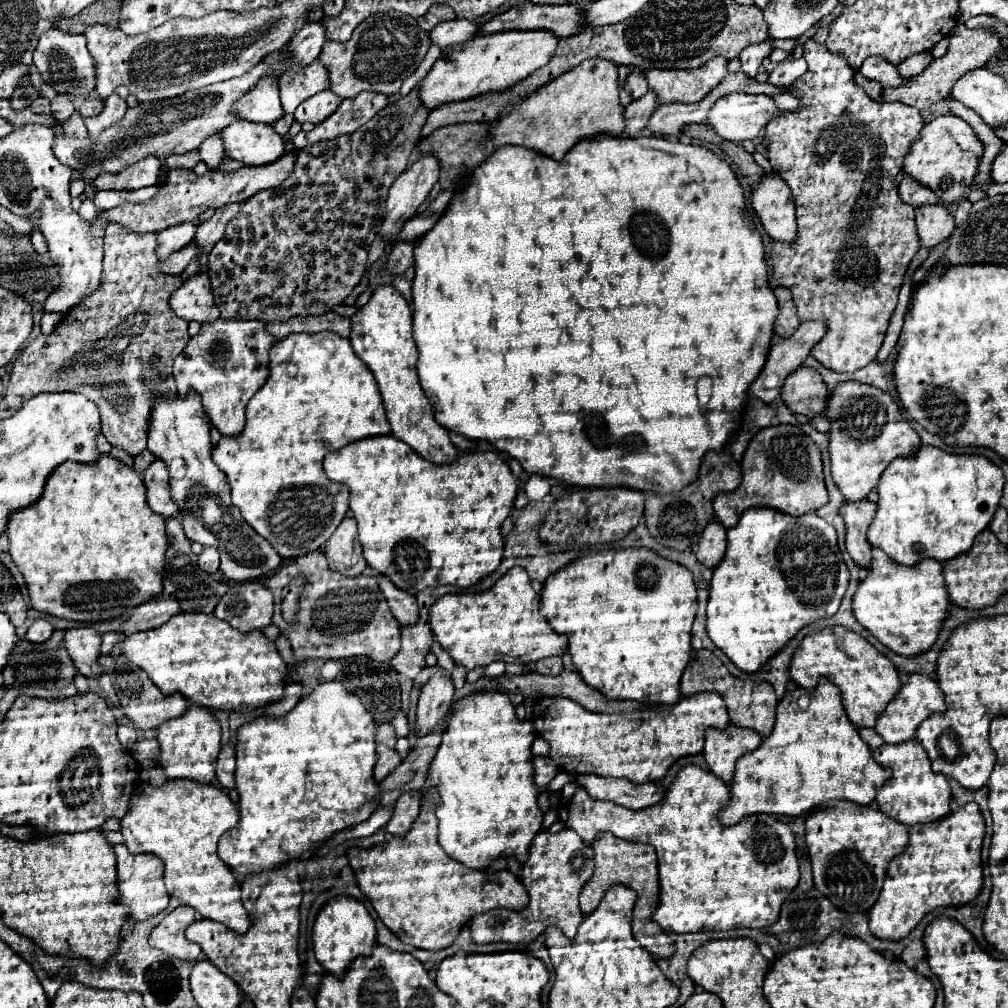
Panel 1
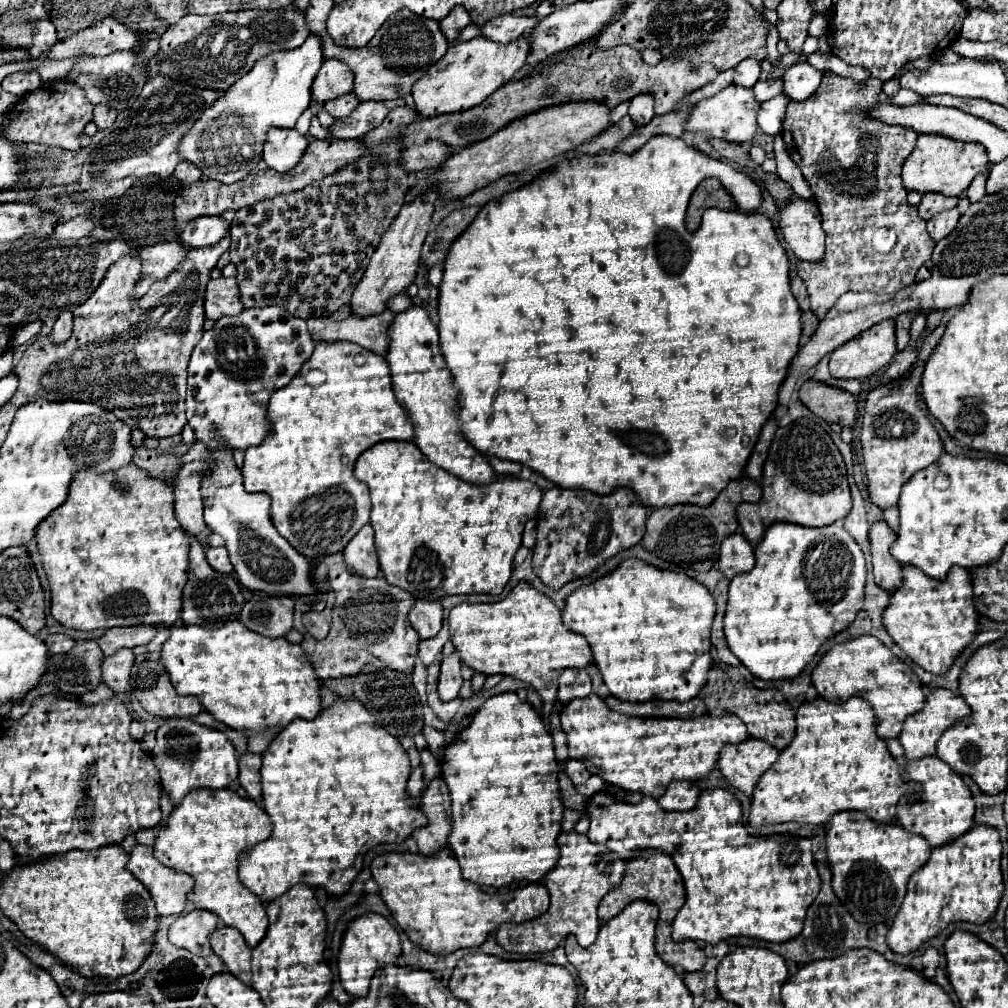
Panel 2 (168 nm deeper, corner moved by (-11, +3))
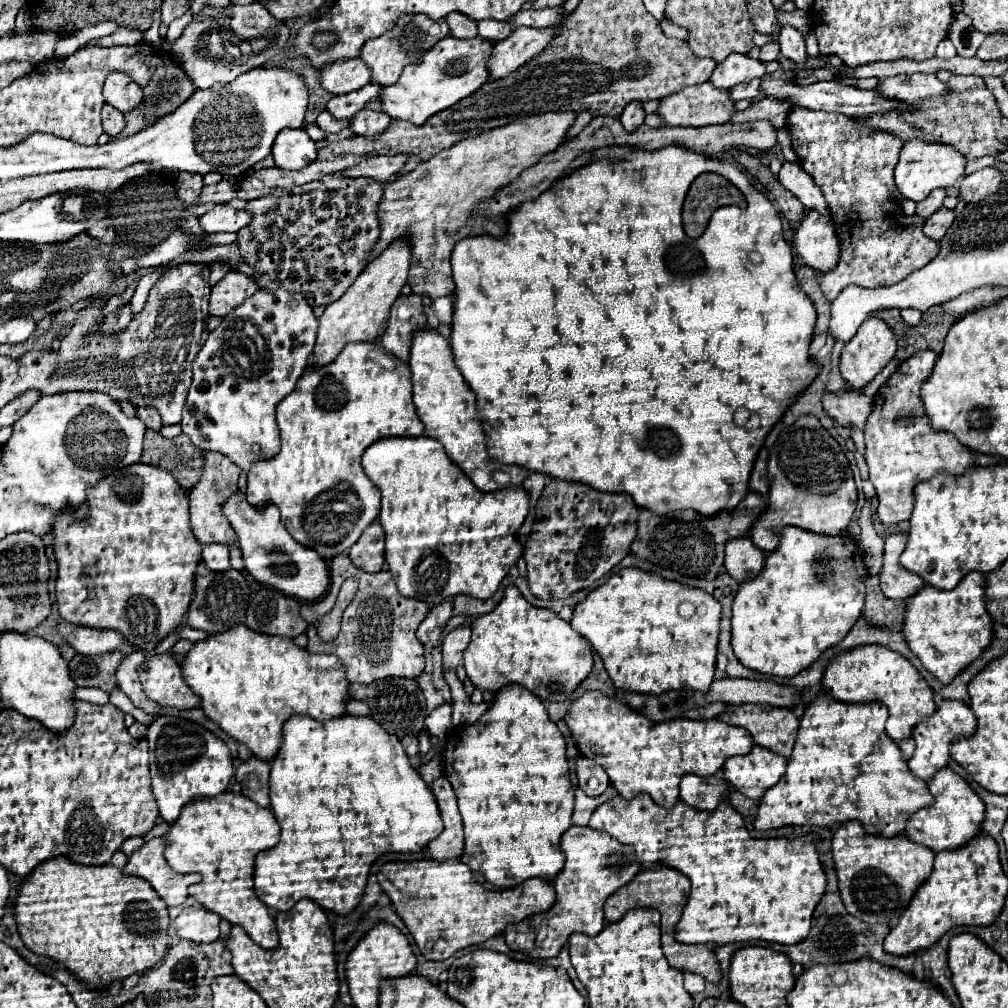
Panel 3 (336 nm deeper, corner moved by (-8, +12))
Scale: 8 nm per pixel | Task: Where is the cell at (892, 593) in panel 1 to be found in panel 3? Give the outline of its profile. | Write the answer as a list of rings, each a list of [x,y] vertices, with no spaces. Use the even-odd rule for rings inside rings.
[[[970,571],[950,591],[924,585],[906,599],[902,635],[910,651],[938,681],[952,681],[990,645],[992,639],[992,617],[984,605],[984,575]]]

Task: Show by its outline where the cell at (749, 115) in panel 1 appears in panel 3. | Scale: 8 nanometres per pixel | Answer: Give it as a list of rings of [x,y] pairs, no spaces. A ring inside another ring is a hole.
[[[710,81],[684,87],[668,97],[662,99],[662,105],[658,109],[666,125],[678,125],[678,127],[708,127],[708,125],[726,125],[730,123],[732,115],[736,113],[736,101],[730,97],[728,89],[718,89]]]

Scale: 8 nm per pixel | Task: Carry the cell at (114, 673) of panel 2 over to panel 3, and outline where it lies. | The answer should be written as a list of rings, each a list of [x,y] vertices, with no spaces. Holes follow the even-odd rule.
[[[134,649],[134,651],[126,653],[124,659],[120,661],[118,669],[116,669],[116,683],[118,683],[118,687],[130,697],[130,701],[132,701],[138,709],[142,709],[142,711],[148,713],[148,715],[160,713],[160,707],[158,707],[154,701],[150,701],[150,699],[144,695],[142,687],[140,687],[136,669],[140,667],[142,661],[144,661],[144,651],[142,651],[142,649]]]

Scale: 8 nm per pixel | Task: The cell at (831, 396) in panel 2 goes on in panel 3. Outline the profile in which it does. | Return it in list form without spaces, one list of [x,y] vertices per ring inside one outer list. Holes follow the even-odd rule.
[[[854,389],[844,393],[824,393],[822,407],[838,425],[862,429],[868,413],[872,411],[872,399]]]

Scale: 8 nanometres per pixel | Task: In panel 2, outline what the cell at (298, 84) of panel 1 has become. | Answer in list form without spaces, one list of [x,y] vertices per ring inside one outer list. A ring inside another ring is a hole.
[[[325,60],[313,82],[313,100],[327,102],[349,92],[353,92],[351,68],[339,60]]]

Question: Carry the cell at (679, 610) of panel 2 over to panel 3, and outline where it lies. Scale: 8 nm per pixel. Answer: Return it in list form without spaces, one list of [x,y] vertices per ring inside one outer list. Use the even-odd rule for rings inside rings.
[[[624,567],[620,573],[614,573],[602,587],[590,591],[586,599],[574,607],[570,619],[570,627],[582,637],[586,637],[594,647],[594,651],[602,657],[602,663],[614,687],[652,695],[660,695],[670,689],[708,691],[716,669],[716,645],[720,633],[718,623],[720,623],[720,601],[716,597],[710,597],[710,593],[702,589],[664,579],[656,573],[638,567]],[[682,601],[694,605],[694,613],[688,619],[678,613],[678,605]]]

